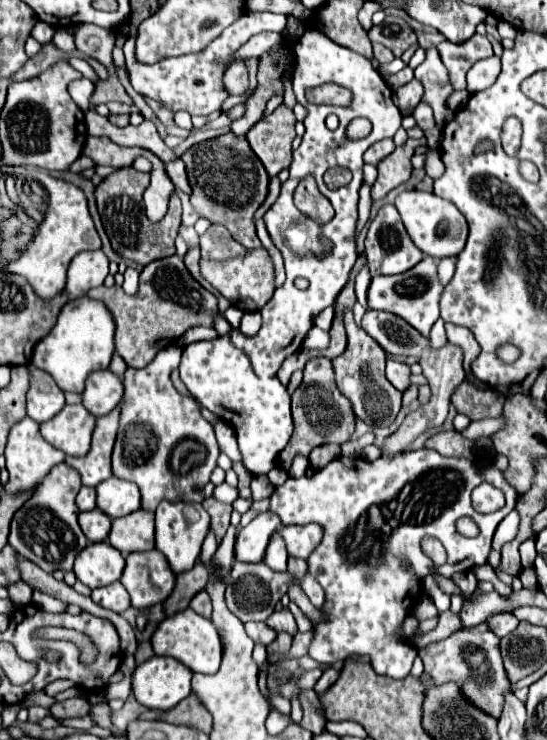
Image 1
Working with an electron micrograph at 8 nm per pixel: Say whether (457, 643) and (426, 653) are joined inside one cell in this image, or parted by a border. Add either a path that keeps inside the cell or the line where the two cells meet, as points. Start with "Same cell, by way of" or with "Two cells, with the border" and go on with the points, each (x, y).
Same cell, by way of (441, 644)

